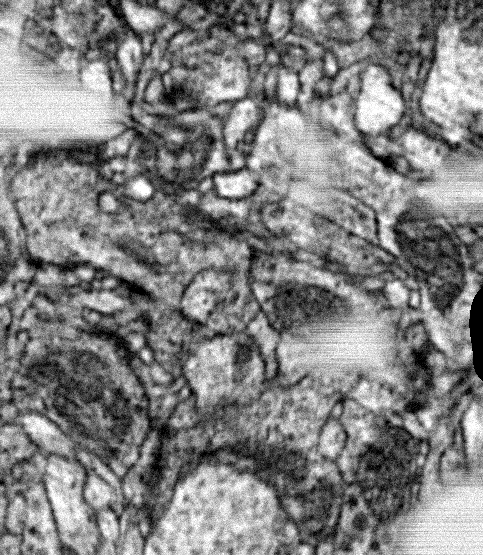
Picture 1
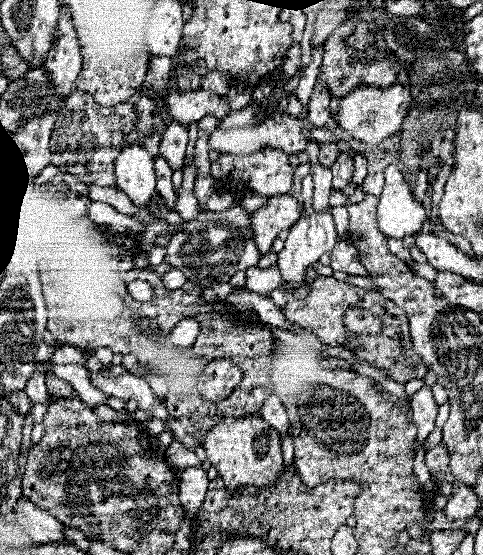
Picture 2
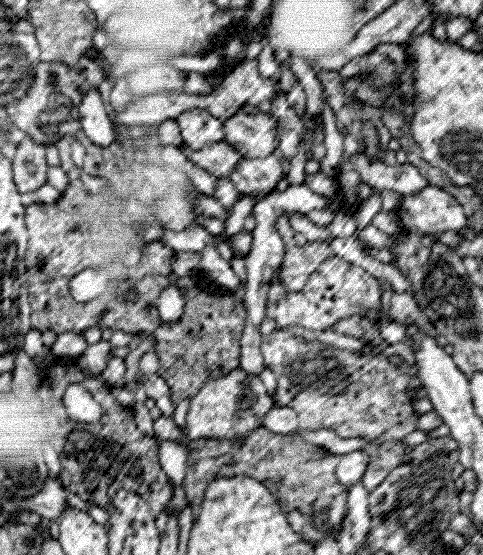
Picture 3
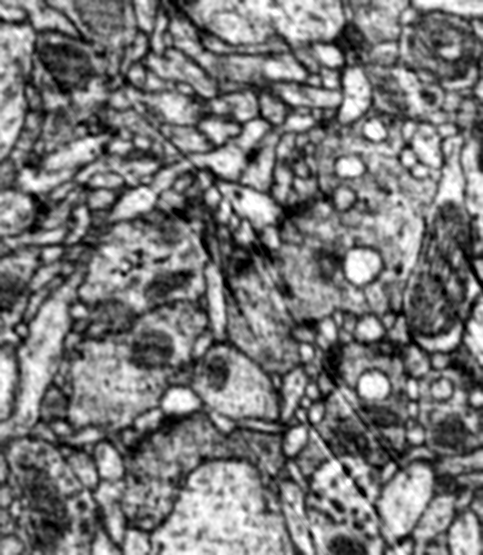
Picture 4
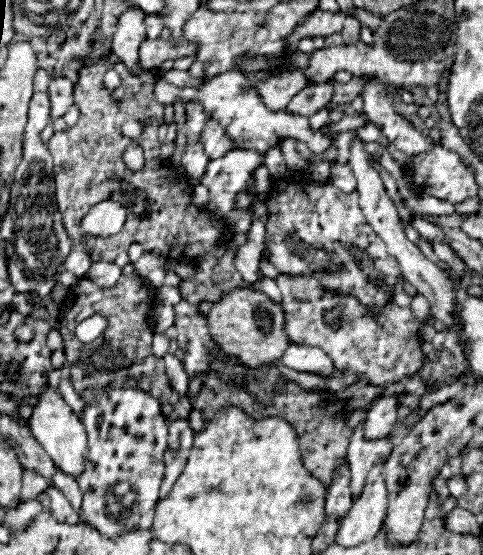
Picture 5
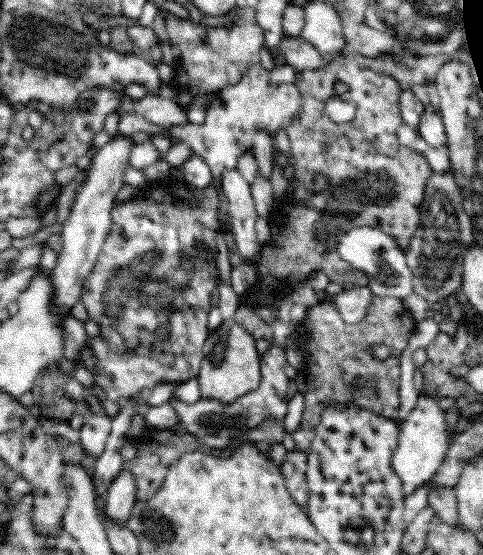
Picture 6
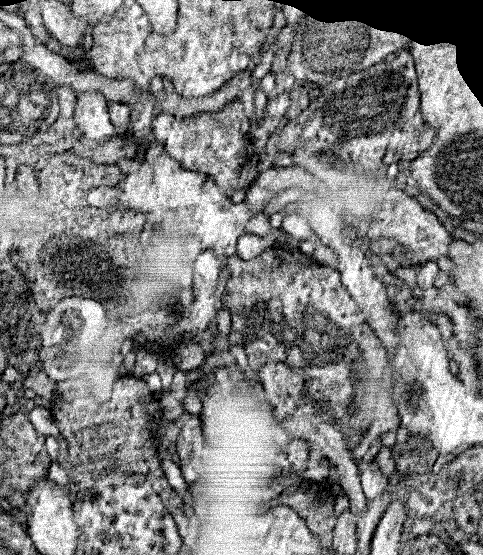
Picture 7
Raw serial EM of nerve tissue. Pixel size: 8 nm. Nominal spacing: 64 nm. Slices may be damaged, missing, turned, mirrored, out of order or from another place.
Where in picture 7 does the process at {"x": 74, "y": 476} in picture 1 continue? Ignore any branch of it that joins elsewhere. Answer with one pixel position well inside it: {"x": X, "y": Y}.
{"x": 49, "y": 509}

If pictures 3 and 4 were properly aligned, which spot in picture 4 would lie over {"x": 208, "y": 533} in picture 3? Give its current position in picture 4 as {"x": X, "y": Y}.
{"x": 254, "y": 516}

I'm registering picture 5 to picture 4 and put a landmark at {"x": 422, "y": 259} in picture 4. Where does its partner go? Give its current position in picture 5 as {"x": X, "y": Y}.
{"x": 56, "y": 218}

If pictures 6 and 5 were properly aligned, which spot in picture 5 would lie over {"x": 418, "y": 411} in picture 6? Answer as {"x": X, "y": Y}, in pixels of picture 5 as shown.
{"x": 55, "y": 391}

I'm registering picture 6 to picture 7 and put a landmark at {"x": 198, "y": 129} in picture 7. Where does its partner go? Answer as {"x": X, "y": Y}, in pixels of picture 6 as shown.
{"x": 220, "y": 43}

